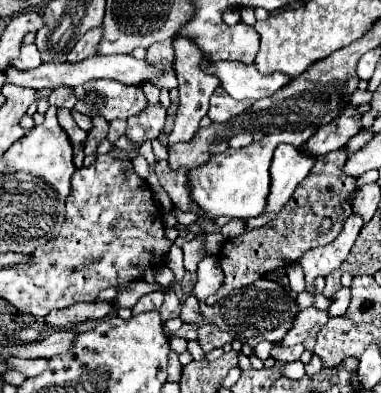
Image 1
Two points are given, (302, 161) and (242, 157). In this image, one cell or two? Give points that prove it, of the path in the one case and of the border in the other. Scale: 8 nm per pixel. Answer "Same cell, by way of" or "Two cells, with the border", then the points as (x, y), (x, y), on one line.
Two cells, with the border (245, 220), (247, 218), (261, 217), (261, 214), (264, 214), (268, 208), (268, 197), (272, 186), (271, 162), (277, 146), (279, 144), (304, 145)

